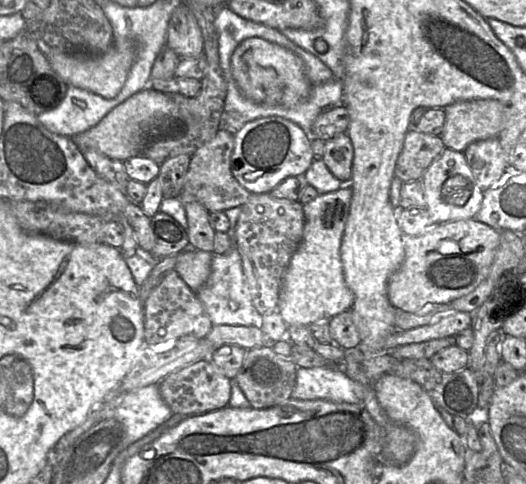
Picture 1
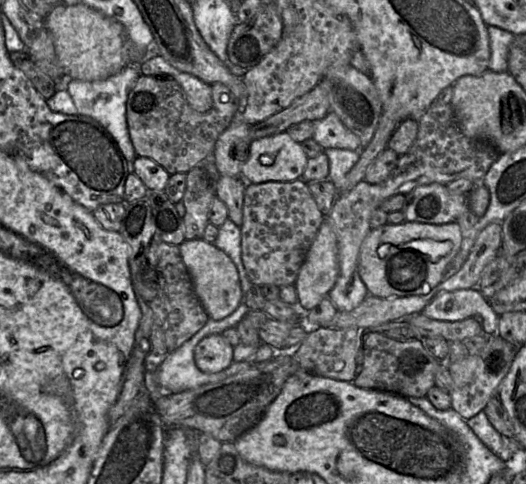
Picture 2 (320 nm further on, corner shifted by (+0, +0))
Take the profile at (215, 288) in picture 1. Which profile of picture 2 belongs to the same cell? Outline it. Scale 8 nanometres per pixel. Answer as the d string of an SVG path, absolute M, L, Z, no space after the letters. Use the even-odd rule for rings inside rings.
M227 218L219 227L218 236L213 244L222 250L234 263L238 272L244 300L244 297L251 286L251 282L249 281L241 259L240 228L232 222L230 218Z

